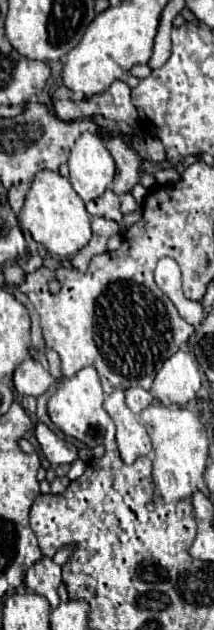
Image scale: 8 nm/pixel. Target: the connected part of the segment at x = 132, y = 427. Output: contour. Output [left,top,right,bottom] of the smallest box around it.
[105,390,151,464]

